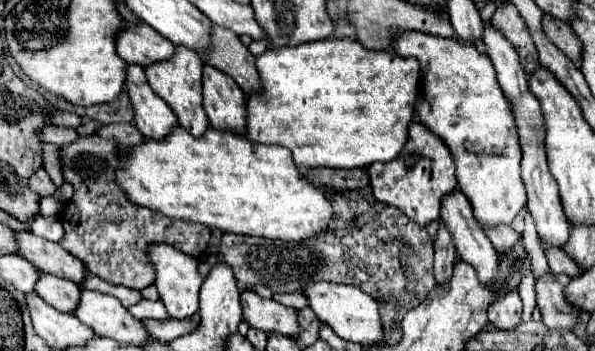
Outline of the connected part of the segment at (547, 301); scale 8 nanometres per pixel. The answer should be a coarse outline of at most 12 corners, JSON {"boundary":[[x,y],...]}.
{"boundary":[[553,272],[535,280],[537,308],[547,328],[573,328],[575,310],[563,300]]}

